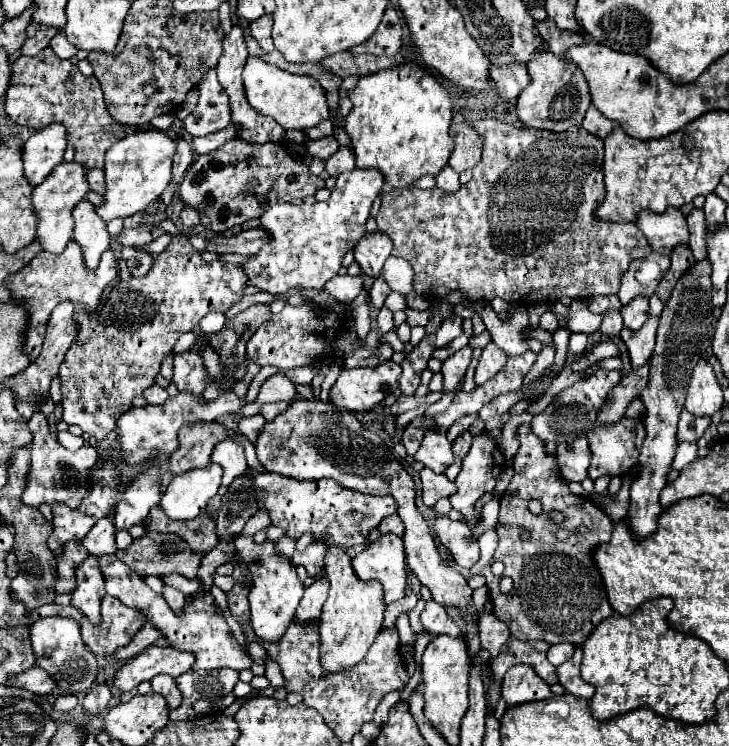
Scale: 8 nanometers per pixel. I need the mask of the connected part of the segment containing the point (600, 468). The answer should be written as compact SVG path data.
M621 418L617 424L595 426L593 430L589 430L587 440L589 440L589 446L591 446L591 454L593 454L591 466L589 466L589 478L597 480L597 478L601 478L605 474L607 476L623 476L625 472L629 472L638 462L645 435L643 421L631 420L631 418Z

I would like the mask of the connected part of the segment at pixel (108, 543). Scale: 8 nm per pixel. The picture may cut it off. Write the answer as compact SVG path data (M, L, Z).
M101 518L99 522L95 522L95 526L89 530L87 538L81 540L81 544L93 556L115 554L117 546L115 546L115 526L113 526L113 522L109 518Z

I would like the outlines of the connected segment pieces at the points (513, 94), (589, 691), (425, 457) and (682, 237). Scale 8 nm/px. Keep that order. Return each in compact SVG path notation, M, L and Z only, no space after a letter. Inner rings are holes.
M509 64L509 66L491 66L489 78L497 86L497 94L503 100L515 100L523 88L529 84L529 74L523 64Z
M581 648L575 650L575 656L561 664L557 668L557 678L559 678L559 684L573 696L577 698L585 698L585 700L591 700L593 694L595 694L595 688L591 684L587 684L581 676L579 676L579 666L581 666Z
M427 430L425 438L421 442L421 448L415 454L415 460L431 468L435 474L443 474L447 466L453 462L451 442L447 440L445 432L439 430Z
M669 208L665 214L651 214L643 210L639 214L637 226L649 240L653 252L671 254L677 246L689 244L689 230L687 220L681 210Z

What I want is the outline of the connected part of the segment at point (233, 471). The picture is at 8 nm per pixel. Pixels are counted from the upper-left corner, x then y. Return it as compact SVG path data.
M233 440L219 442L219 446L215 446L211 454L211 462L223 468L223 486L229 486L237 476L241 476L247 470L243 448Z

